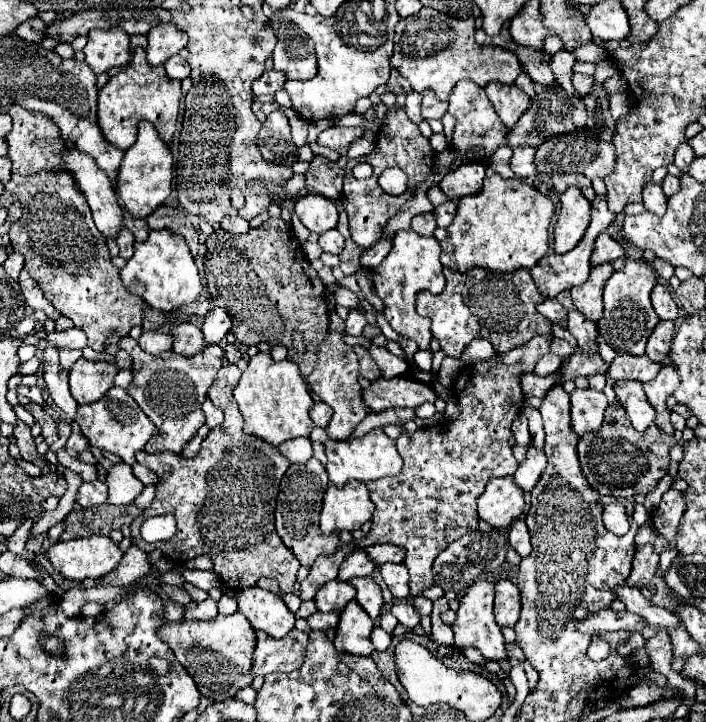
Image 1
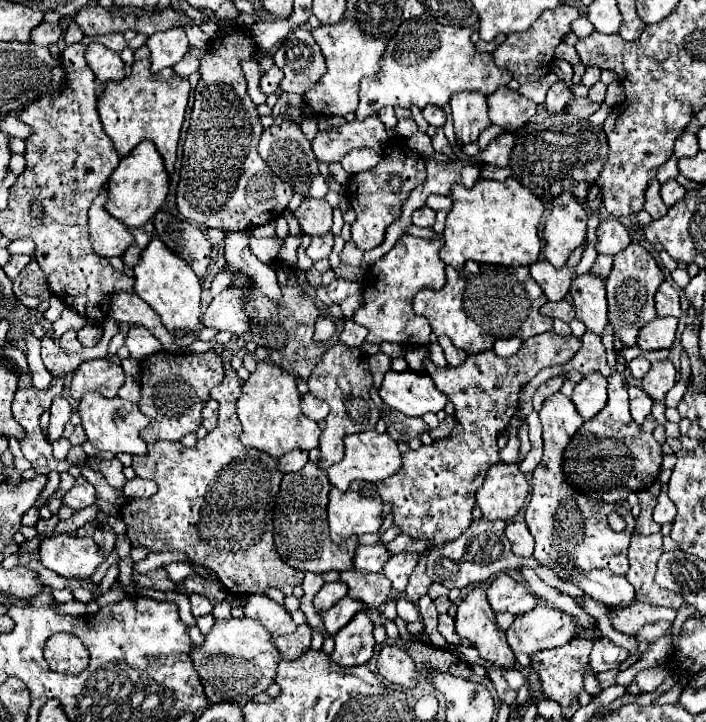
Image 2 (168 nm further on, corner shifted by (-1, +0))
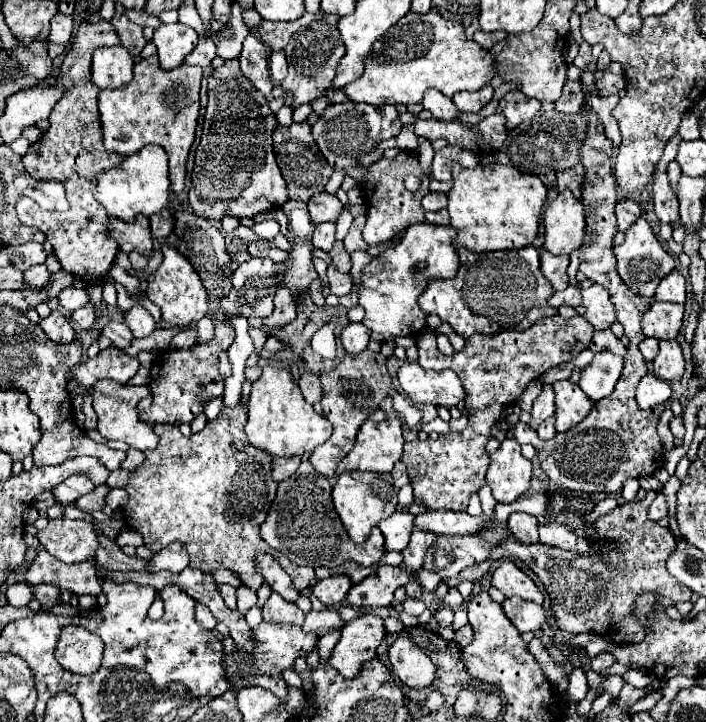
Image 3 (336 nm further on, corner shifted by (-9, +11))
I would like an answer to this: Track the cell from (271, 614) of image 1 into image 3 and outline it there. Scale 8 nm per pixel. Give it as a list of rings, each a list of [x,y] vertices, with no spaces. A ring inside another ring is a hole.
[[[271,593],[265,605],[261,607],[263,611],[263,621],[271,623],[293,623],[293,625],[303,625],[305,613],[295,605],[279,597],[277,593]]]

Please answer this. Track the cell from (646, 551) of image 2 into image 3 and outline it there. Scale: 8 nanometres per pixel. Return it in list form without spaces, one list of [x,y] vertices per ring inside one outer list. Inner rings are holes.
[[[649,491],[645,499],[637,499],[633,503],[625,503],[615,507],[611,513],[603,515],[595,521],[595,529],[601,535],[617,535],[621,547],[617,551],[607,553],[607,563],[601,565],[601,559],[591,559],[579,553],[569,553],[563,549],[545,547],[541,543],[525,545],[509,537],[503,541],[491,555],[489,561],[469,567],[456,577],[443,580],[449,587],[456,587],[461,581],[477,581],[489,570],[492,561],[507,557],[517,559],[529,565],[535,575],[543,581],[545,591],[551,597],[551,611],[557,619],[559,629],[567,633],[599,633],[617,645],[639,643],[643,641],[643,625],[633,615],[633,603],[639,595],[653,591],[657,597],[667,597],[673,603],[689,601],[687,587],[677,583],[665,569],[665,561],[669,553],[675,549],[675,537],[669,529],[659,527],[655,521],[647,517],[647,509],[655,499],[655,491]]]

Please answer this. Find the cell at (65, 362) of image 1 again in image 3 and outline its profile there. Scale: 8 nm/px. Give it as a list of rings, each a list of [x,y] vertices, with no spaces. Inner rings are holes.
[[[87,303],[83,309],[77,309],[73,315],[71,315],[71,323],[75,329],[81,329],[81,331],[91,331],[93,323],[95,323],[95,309],[91,303]]]

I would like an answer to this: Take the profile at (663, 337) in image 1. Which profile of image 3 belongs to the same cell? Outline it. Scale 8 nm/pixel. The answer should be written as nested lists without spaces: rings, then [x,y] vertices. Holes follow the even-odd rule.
[[[653,303],[643,315],[645,337],[655,339],[675,339],[681,329],[685,307],[677,303]]]

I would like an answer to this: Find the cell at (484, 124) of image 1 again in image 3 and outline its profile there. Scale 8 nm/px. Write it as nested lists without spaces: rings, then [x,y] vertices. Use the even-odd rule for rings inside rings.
[[[485,85],[479,91],[459,91],[453,95],[453,103],[457,105],[459,111],[467,113],[479,113],[493,97],[493,87]]]

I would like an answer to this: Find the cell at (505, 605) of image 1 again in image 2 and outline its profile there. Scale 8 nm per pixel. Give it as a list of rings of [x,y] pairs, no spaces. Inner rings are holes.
[[[499,574],[493,584],[487,588],[487,600],[493,612],[509,612],[509,614],[523,614],[537,606],[535,596],[509,574]]]

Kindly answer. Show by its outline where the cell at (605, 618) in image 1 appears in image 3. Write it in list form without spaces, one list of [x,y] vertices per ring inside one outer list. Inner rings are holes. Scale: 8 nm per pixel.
[[[511,597],[503,601],[503,611],[511,619],[511,623],[519,629],[519,633],[533,631],[539,633],[543,623],[547,623],[545,607],[535,605],[533,601],[525,601],[521,597]]]

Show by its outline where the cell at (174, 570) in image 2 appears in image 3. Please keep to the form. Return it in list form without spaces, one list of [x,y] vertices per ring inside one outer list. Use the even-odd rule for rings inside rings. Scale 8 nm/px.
[[[175,541],[149,559],[147,571],[163,571],[165,569],[171,573],[181,573],[187,565],[189,565],[189,555],[187,555],[183,543]]]

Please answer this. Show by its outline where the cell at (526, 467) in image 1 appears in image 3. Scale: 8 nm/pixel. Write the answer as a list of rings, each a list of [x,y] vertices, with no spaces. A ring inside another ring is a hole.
[[[549,417],[549,419],[545,419],[539,427],[537,427],[537,435],[539,435],[539,439],[541,441],[549,441],[551,437],[555,437],[555,417]]]

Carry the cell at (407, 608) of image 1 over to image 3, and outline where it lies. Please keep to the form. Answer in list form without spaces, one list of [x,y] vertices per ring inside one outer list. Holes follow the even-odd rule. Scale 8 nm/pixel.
[[[409,597],[409,599],[405,599],[405,603],[403,603],[403,611],[409,613],[409,615],[415,615],[415,617],[421,615],[425,609],[427,609],[427,607],[425,607],[425,603],[423,603],[421,599],[411,599],[411,597]]]

